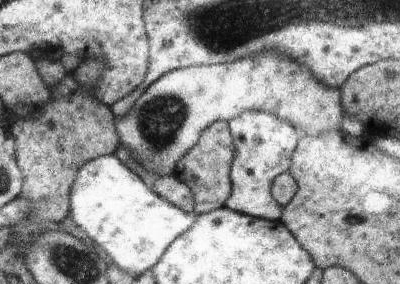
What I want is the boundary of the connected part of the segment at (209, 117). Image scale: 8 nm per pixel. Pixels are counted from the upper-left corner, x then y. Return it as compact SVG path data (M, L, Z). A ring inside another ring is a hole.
M259 54L253 60L231 64L187 66L160 76L152 82L133 108L115 119L120 144L123 144L149 172L159 177L171 174L179 160L199 142L199 136L218 120L231 120L241 110L267 110L289 122L297 132L325 134L341 128L339 92L321 88L305 70L289 68L281 56Z

